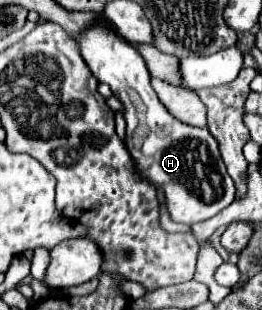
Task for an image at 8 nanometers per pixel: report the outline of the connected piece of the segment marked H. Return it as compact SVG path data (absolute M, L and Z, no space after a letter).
M104 25L86 29L82 35L74 35L74 39L80 43L82 57L94 77L110 85L112 95L122 103L126 119L126 149L138 167L138 175L148 179L154 189L162 189L170 219L194 225L228 207L236 197L236 187L220 157L218 141L206 127L190 127L170 115L150 85L150 73L140 53Z

